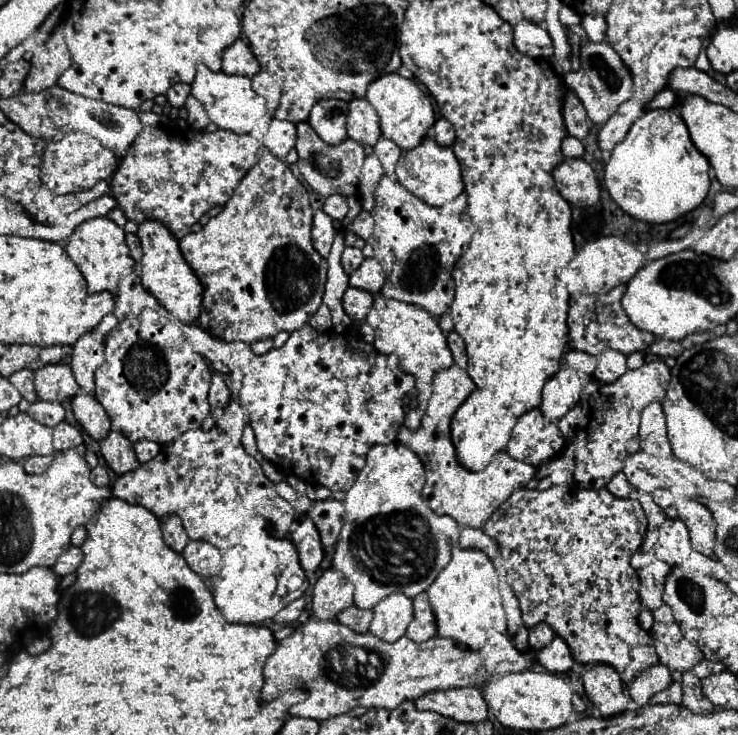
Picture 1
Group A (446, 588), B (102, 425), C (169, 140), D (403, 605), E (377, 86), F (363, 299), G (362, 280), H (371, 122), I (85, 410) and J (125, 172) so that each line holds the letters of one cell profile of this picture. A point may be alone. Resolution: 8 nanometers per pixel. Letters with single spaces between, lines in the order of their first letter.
A
B I
C J
D
E
F
G
H

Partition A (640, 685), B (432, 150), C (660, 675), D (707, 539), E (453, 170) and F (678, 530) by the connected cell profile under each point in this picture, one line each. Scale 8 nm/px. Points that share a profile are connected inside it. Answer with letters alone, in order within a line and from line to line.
A C
B E
D
F

